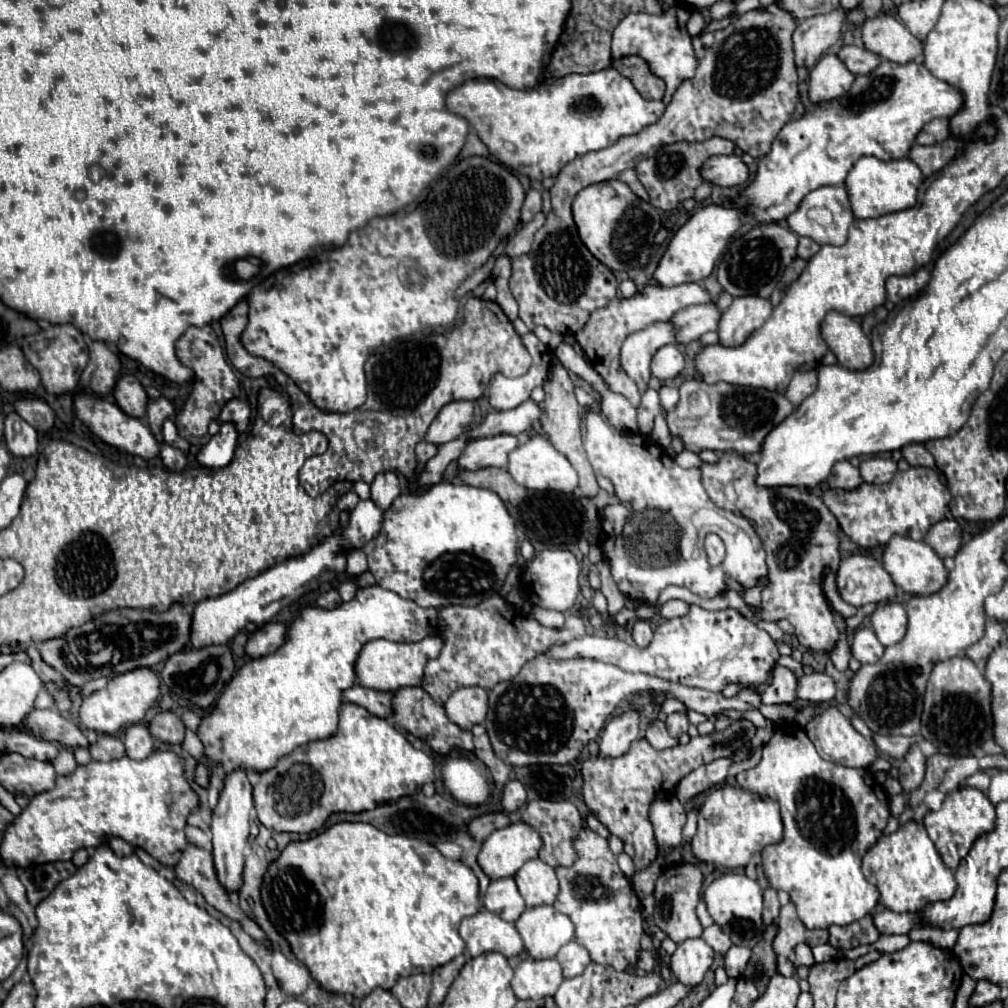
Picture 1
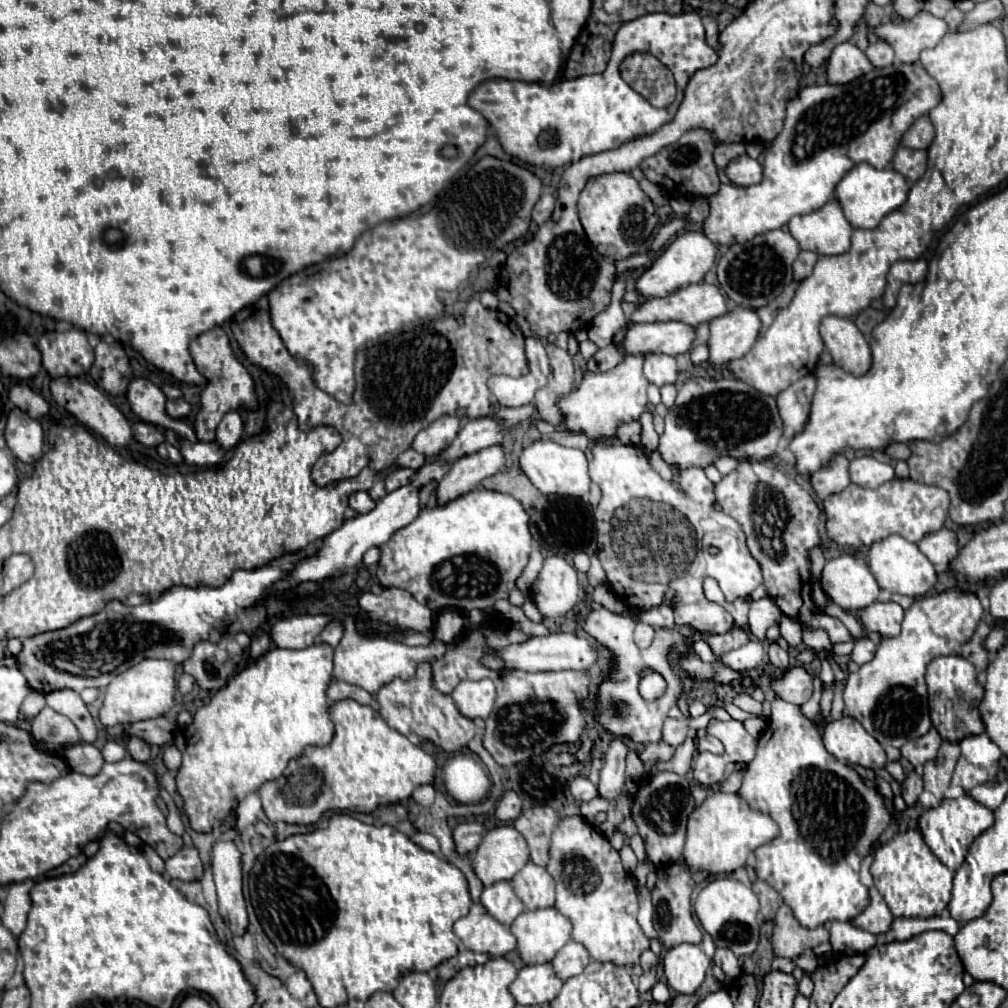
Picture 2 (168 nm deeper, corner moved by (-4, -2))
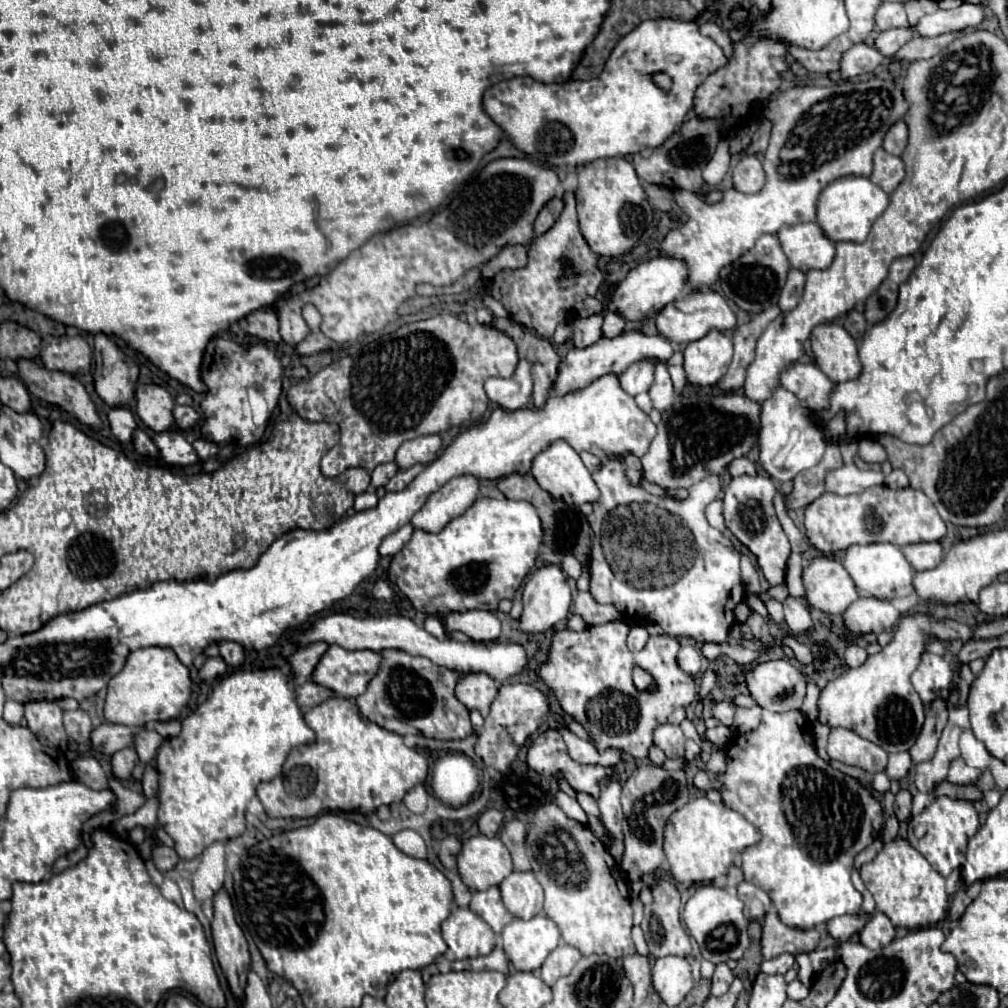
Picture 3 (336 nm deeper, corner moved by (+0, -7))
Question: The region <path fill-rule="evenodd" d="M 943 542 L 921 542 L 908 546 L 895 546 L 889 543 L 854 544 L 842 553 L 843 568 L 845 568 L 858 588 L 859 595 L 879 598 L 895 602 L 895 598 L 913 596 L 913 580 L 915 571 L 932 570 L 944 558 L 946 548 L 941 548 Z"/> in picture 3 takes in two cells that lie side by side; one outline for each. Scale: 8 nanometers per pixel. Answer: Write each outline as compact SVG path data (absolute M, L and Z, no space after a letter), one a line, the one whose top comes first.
M940 541L908 544L901 547L901 552L914 570L932 570L944 558L946 548L941 545L944 544Z
M889 543L854 544L842 553L843 568L845 568L858 588L859 595L879 598L895 602L895 598L913 596L913 580L915 571L901 552L900 546Z

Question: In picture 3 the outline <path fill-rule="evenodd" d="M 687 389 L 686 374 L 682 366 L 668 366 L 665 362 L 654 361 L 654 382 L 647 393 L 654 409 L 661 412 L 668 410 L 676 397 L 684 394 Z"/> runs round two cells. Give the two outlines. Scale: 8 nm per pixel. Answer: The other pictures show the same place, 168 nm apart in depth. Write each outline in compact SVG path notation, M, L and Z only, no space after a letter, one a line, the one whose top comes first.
M654 361L654 382L647 393L651 397L654 409L661 412L671 408L676 400L672 380L668 371L668 364Z
M669 365L668 371L672 380L673 388L676 394L676 397L684 394L684 391L688 389L686 383L686 374L682 366Z

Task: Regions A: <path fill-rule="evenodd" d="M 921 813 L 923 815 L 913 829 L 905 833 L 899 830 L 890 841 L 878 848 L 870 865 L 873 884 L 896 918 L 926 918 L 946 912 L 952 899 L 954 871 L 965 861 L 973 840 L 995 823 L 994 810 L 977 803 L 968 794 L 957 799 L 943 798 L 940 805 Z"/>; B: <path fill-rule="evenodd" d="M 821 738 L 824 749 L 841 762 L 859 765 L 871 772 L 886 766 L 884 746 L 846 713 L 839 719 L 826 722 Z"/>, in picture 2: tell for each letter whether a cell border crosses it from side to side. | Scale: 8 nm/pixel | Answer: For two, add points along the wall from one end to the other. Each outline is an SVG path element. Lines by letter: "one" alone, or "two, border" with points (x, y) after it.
A: two, border (917, 826), (930, 850), (953, 872)
B: one

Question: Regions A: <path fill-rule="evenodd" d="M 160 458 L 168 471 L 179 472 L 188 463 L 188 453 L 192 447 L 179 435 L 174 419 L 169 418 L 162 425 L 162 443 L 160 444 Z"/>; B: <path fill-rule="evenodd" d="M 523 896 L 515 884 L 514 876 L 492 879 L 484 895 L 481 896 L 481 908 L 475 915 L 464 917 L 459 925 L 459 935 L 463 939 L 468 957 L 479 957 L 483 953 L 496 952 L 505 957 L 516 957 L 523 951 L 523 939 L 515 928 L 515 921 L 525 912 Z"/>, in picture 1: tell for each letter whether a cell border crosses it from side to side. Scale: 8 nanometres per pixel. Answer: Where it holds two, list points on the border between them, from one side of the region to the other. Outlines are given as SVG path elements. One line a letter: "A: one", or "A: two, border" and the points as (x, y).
A: two, border (162, 442), (176, 446), (186, 455)
B: two, border (481, 907), (487, 908), (513, 924)

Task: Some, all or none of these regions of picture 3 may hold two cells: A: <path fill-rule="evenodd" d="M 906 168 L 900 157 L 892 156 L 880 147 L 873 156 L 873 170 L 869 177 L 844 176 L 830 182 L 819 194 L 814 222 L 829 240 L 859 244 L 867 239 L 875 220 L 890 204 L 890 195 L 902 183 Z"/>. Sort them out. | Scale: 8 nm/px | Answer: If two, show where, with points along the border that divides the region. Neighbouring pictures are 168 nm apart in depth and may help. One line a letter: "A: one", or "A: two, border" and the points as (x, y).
A: two, border (867, 177), (878, 185), (889, 195)

